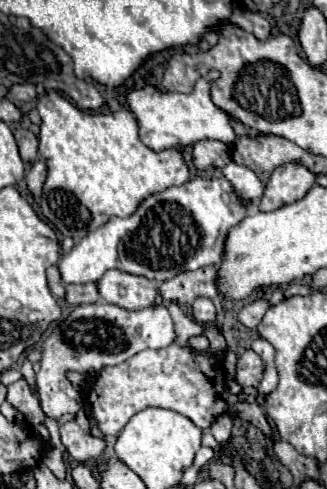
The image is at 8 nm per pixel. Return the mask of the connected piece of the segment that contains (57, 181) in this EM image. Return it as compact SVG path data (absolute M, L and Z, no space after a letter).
M56 90L40 96L36 108L42 118L38 152L48 164L40 206L64 236L82 240L108 218L130 216L146 196L190 180L178 148L154 152L140 142L138 122L130 110L108 114L80 110Z

